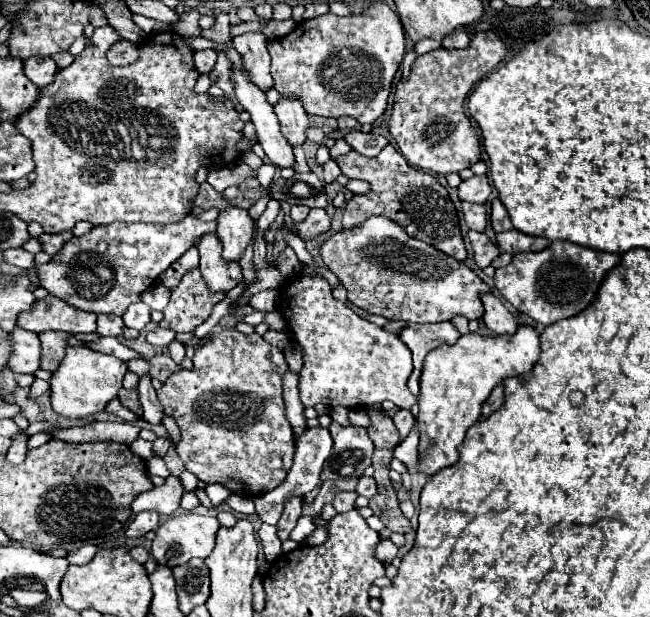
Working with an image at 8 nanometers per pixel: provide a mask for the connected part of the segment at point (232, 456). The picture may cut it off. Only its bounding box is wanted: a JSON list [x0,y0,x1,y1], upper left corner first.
[157,329,295,497]

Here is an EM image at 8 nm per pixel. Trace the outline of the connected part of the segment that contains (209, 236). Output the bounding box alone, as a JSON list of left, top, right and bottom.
[197,233,241,291]

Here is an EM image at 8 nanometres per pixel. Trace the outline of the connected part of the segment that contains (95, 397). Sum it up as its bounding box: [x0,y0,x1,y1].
[51,347,127,419]

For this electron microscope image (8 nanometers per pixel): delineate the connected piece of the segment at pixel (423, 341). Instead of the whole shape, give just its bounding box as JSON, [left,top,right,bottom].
[399,321,459,397]

